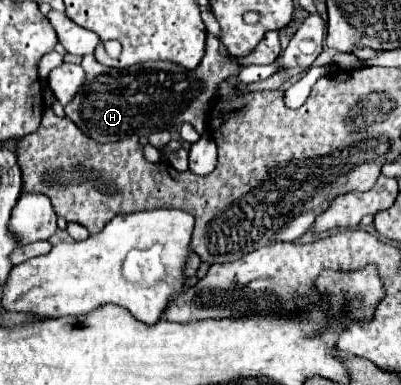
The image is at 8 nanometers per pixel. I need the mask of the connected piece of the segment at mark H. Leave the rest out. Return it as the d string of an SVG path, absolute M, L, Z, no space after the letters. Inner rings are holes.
M208 34L208 38L206 38L206 54L196 70L186 70L174 62L146 62L142 66L114 70L114 68L108 68L108 66L102 66L100 62L96 62L94 56L84 56L82 68L86 72L86 78L84 78L78 94L74 96L74 100L70 104L66 104L64 114L84 134L94 138L96 142L114 142L114 140L120 140L120 138L132 136L132 134L150 136L152 132L170 130L170 128L176 128L184 122L190 122L192 126L196 126L196 130L200 134L204 134L208 106L214 102L214 98L218 94L218 86L224 80L228 80L230 76L238 76L238 72L240 72L240 64L234 58L220 56L218 38L212 34Z

